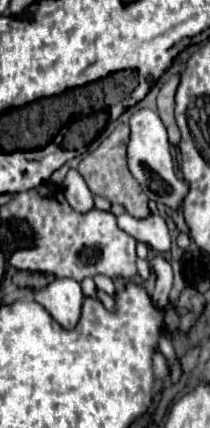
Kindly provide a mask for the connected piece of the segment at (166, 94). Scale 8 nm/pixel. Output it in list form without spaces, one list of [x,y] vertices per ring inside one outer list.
[[[172,75],[162,85],[162,89],[158,93],[158,115],[160,115],[160,119],[168,131],[168,139],[170,139],[172,147],[178,147],[178,143],[180,143],[180,131],[178,131],[176,119],[174,119],[174,93],[176,93],[178,81],[180,81],[180,77]]]

